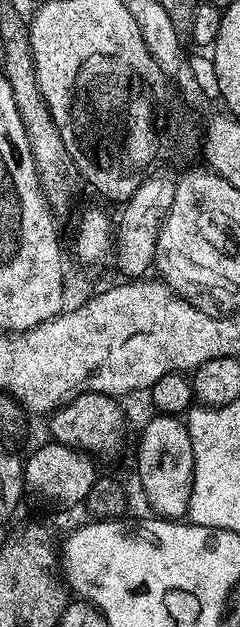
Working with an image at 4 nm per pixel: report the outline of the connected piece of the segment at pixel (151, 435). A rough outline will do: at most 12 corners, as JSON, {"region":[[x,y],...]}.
{"region":[[154,415],[138,441],[149,512],[190,512],[194,452],[185,420]]}

